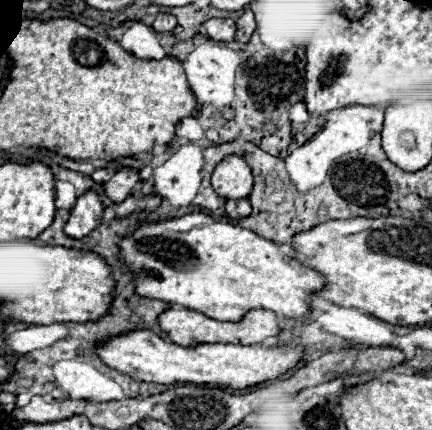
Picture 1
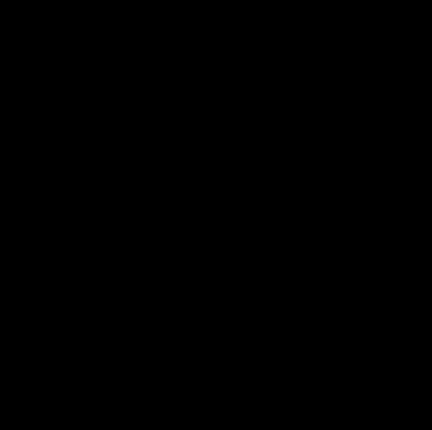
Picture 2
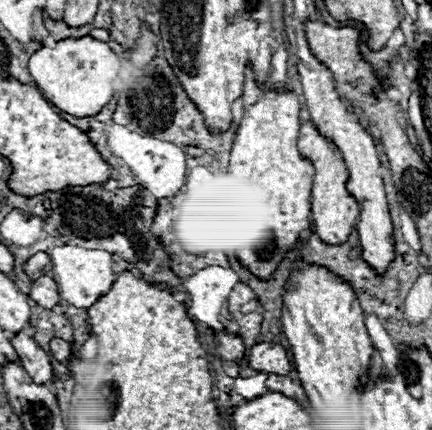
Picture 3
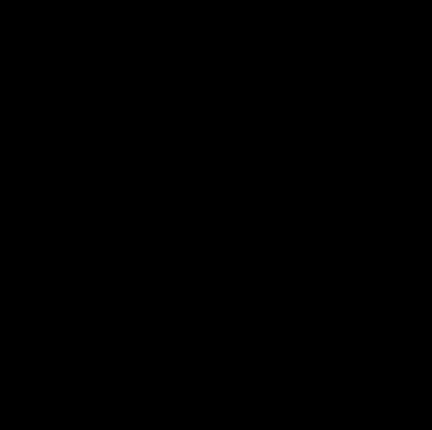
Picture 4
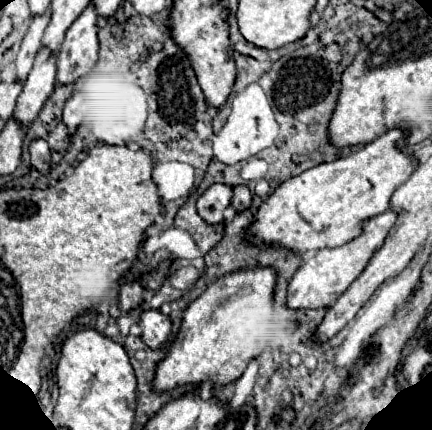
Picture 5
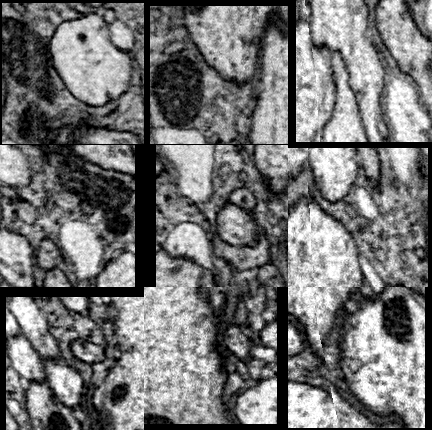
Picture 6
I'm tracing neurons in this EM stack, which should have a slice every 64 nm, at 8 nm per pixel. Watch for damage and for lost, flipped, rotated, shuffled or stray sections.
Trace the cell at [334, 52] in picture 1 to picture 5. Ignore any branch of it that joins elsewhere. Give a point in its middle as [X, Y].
[198, 20]

